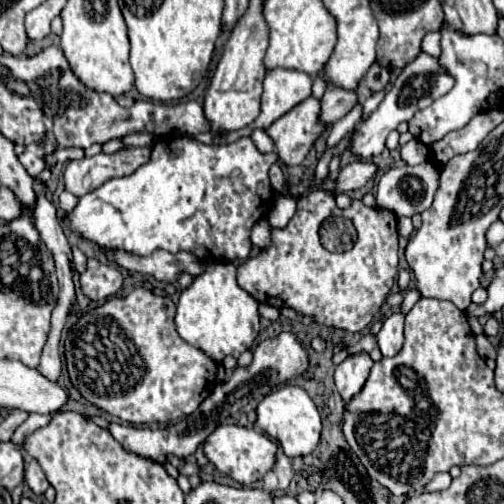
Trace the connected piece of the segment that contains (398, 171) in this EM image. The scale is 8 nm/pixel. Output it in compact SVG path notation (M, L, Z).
M423 161L415 167L401 165L389 169L377 183L377 207L393 211L397 217L411 217L413 213L423 213L433 205L435 191L439 187L439 167L431 165L431 161Z

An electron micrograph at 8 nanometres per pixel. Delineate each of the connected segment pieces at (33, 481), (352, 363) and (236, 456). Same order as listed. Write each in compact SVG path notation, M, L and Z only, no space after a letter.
M31 459L25 467L25 483L33 489L35 495L43 495L49 487L49 481L47 481L45 473L43 473L43 469L39 467L39 463L35 459Z
M367 353L353 355L335 369L335 385L345 401L353 399L365 385L369 371L373 367L373 361Z
M219 425L207 439L205 439L205 455L207 459L225 475L235 479L241 485L255 485L275 467L275 455L279 447L277 443L251 427L239 427L239 425Z

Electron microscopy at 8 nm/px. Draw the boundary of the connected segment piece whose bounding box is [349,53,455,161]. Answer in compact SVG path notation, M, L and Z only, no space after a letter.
M421 53L413 63L409 63L403 73L397 77L397 81L393 83L393 87L387 91L385 99L381 101L381 105L363 121L357 123L357 127L353 129L353 137L351 137L351 153L359 159L373 159L377 155L383 153L385 149L385 139L389 135L389 131L397 129L397 125L401 121L409 121L413 117L415 111L425 109L429 103L433 103L433 99L445 95L451 87L453 87L453 77L445 75L445 71L441 71L439 63L435 57L429 57L425 53Z

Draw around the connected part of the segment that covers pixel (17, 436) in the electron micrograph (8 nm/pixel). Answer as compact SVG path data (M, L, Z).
M31 413L29 419L13 433L11 441L13 441L15 445L21 445L21 441L23 441L29 433L33 433L33 431L39 429L39 427L45 427L47 423L51 423L51 415L35 415L35 413Z

